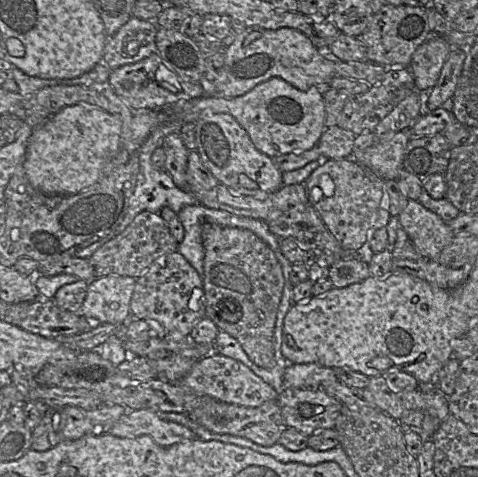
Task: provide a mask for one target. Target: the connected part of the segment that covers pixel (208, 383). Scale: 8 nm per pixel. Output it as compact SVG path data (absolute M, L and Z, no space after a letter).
M215 351L198 360L179 383L198 396L210 396L218 401L246 407L258 407L264 402L277 400L279 395L242 362Z

